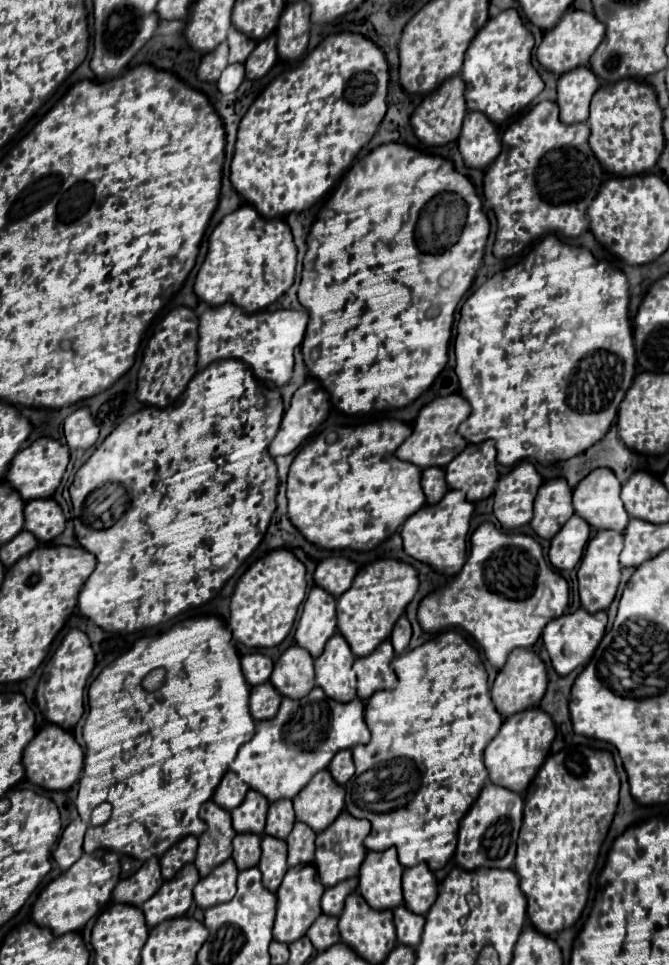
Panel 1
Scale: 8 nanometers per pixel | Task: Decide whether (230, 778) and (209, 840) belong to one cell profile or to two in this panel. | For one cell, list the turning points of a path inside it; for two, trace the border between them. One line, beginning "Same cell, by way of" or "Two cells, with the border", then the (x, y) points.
Two cells, with the border (212, 798), (218, 805), (220, 805), (220, 807), (223, 807), (224, 809), (230, 811)

